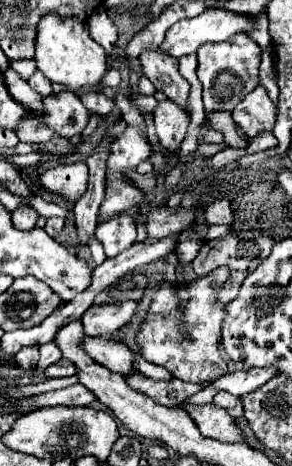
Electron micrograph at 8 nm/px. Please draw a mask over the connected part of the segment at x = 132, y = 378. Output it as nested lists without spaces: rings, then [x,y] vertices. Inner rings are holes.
[[[134,369],[124,377],[126,377],[126,383],[134,391],[148,395],[150,399],[158,401],[164,407],[178,407],[180,403],[186,401],[186,397],[190,397],[206,387],[204,383],[186,383],[176,377],[170,381],[154,381],[142,373],[134,373]]]

